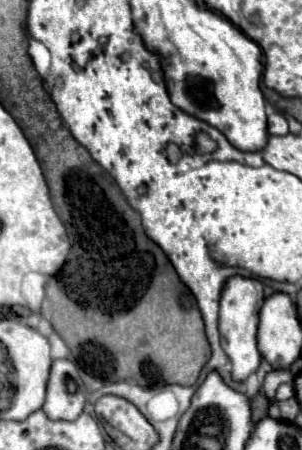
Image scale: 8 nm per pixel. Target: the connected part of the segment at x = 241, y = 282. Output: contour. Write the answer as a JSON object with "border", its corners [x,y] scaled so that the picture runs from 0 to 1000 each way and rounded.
{"border":[[[772,611],[745,624],[725,669],[725,736],[738,749],[738,776],[765,798],[765,833],[785,847],[805,847],[825,829],[851,824],[864,807],[864,789],[851,776],[851,713],[864,678],[871,678],[871,629],[858,620]]]}

